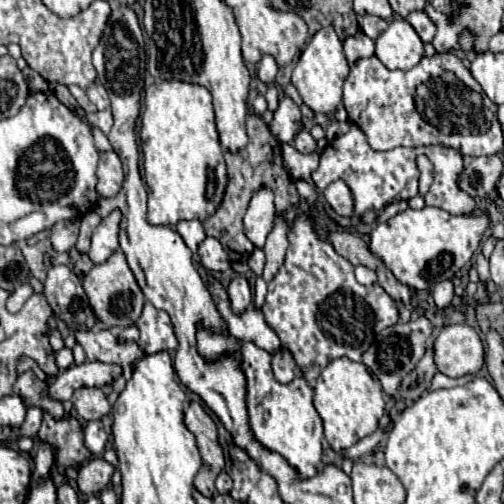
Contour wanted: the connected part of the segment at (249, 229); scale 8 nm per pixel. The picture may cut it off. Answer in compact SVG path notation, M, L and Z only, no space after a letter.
M258 187L258 191L254 191L246 217L244 217L244 231L246 237L256 245L256 247L264 247L268 233L274 227L274 193L268 187Z

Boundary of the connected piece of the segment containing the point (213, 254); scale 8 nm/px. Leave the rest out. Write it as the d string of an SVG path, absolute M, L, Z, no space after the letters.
M206 237L198 245L198 255L200 255L200 263L210 271L228 271L230 269L228 255L222 249L220 241L214 237Z

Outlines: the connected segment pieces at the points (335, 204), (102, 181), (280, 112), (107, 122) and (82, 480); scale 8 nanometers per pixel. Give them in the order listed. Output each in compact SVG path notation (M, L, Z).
M334 181L326 187L324 191L324 197L326 201L330 203L330 207L342 215L342 217L352 217L354 213L354 197L352 197L352 191L350 187L344 183L344 181Z
M114 151L102 153L98 165L98 183L96 183L98 195L116 197L118 191L122 189L122 183L124 183L124 173L120 157Z
M284 97L278 105L278 109L274 111L274 119L270 123L270 131L272 135L280 141L280 143L292 143L294 135L302 129L302 115L300 115L300 107Z
M84 111L84 117L86 117L86 121L92 125L92 127L96 127L96 129L100 129L102 133L110 133L110 127L112 127L112 113L110 111L96 111L96 113L86 113Z
M92 457L78 469L78 487L82 493L100 493L102 489L108 487L112 473L116 471L114 465L104 461L102 457Z

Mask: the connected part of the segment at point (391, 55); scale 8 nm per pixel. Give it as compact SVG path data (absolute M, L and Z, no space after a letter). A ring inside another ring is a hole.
M396 19L376 39L376 57L388 69L408 71L424 57L424 43L406 19Z

